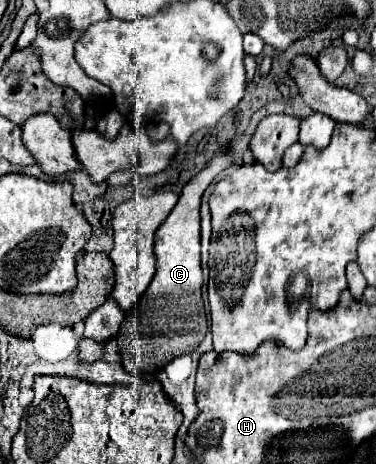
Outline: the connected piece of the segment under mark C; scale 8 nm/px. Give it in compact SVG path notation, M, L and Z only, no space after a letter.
M219 152L217 156L213 156L213 160L187 182L187 186L179 194L179 202L167 216L167 222L163 222L155 232L155 276L147 292L141 296L141 302L137 302L137 310L125 312L117 334L121 366L135 378L165 368L173 358L191 354L207 334L209 324L201 296L203 274L199 256L199 202L205 188L219 172L223 172L231 164L231 160L231 152Z

